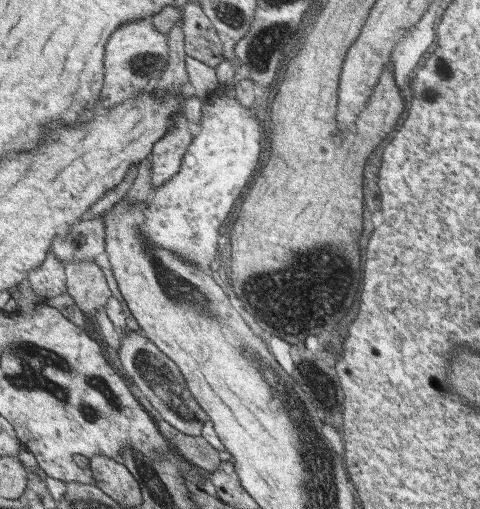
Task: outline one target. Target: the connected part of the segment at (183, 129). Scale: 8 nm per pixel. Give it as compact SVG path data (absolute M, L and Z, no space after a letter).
M182 111L173 116L172 123L165 134L154 142L151 152L151 184L161 186L181 168L182 158L189 148L192 135L187 127L187 119Z

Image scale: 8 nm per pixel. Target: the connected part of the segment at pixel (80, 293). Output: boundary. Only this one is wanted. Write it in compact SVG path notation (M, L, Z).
M95 260L65 262L68 278L68 294L74 299L83 314L92 318L105 308L113 292L109 290L107 278Z

